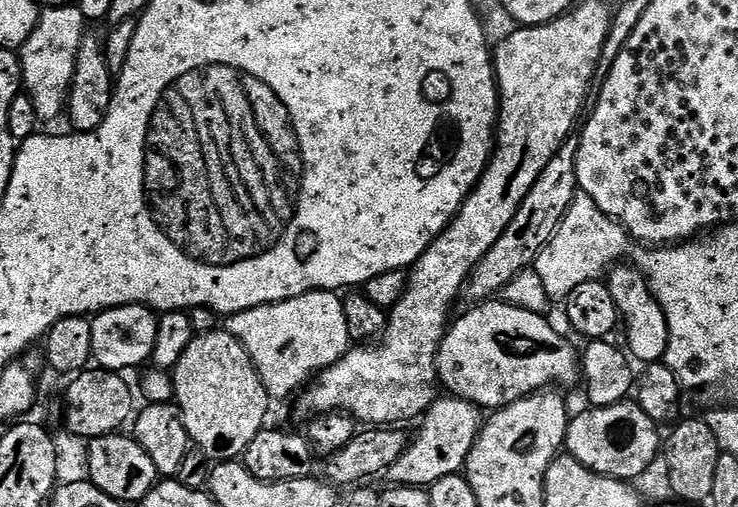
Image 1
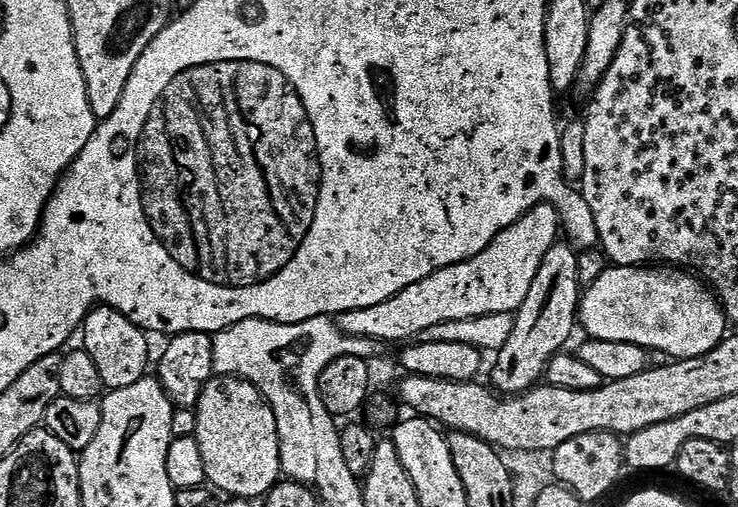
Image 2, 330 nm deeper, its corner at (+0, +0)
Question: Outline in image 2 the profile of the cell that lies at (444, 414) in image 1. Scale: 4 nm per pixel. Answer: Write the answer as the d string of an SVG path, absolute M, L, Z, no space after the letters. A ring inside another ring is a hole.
M556 242L552 245L546 254L546 258L542 258L542 266L538 266L538 274L534 274L534 282L530 282L530 290L526 293L526 302L522 302L522 306L514 314L512 321L512 333L506 342L506 346L502 346L500 351L495 353L496 369L492 372L491 387L500 394L519 394L528 391L529 388L537 387L536 380L545 373L548 359L555 356L557 352L565 347L564 344L571 334L572 328L574 332L574 319L578 314L578 305L582 295L582 283L576 277L576 256L571 244L567 242Z

